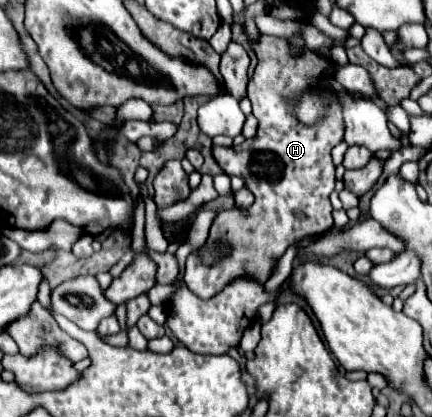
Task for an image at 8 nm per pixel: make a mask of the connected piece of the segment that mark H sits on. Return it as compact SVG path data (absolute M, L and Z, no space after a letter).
M263 35L261 41L253 47L259 57L259 63L253 77L249 79L247 91L249 91L249 101L253 105L253 115L259 121L257 135L233 147L213 145L213 157L217 165L223 169L223 173L237 175L245 181L245 187L253 191L255 201L247 209L231 209L215 217L209 233L213 233L215 237L225 237L225 241L233 245L231 253L221 260L221 265L213 265L213 269L205 269L205 265L201 265L199 261L193 261L193 257L186 260L185 283L201 299L210 299L213 295L217 295L219 289L223 291L225 283L235 281L241 275L245 277L251 275L251 279L265 283L272 274L274 263L285 253L285 249L291 243L295 243L297 239L305 235L325 233L333 227L329 195L335 187L335 165L331 161L331 149L343 141L345 123L341 117L341 109L339 105L333 103L323 121L319 121L315 127L305 127L289 113L289 105L287 105L287 97L295 97L299 91L321 89L321 75L327 77L331 73L331 63L325 57L315 55L313 51L305 51L301 57L295 57L289 53L287 41L279 37Z

